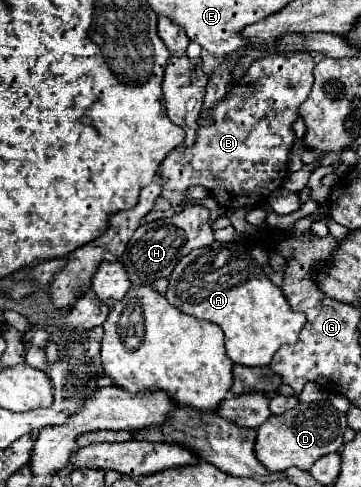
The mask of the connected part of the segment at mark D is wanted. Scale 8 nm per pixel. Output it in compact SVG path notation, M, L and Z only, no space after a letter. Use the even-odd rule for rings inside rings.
M329 401L299 403L293 411L287 411L283 417L271 415L257 429L255 457L269 471L285 471L287 467L299 467L301 471L309 471L319 457L341 451L345 429L345 413L337 411Z

